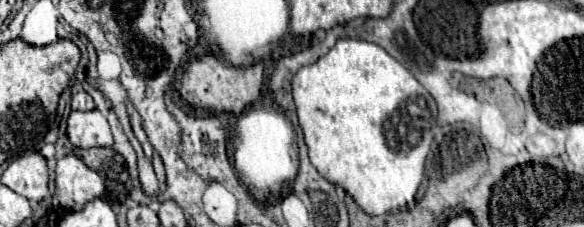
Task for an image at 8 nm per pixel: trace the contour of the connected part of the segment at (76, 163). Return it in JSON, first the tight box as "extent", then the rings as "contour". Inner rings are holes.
{"extent":[56,154,104,210],"contour":[[[68,154],[56,166],[56,192],[64,208],[82,210],[92,198],[104,194],[104,180],[98,172],[90,170],[80,158]]]}

